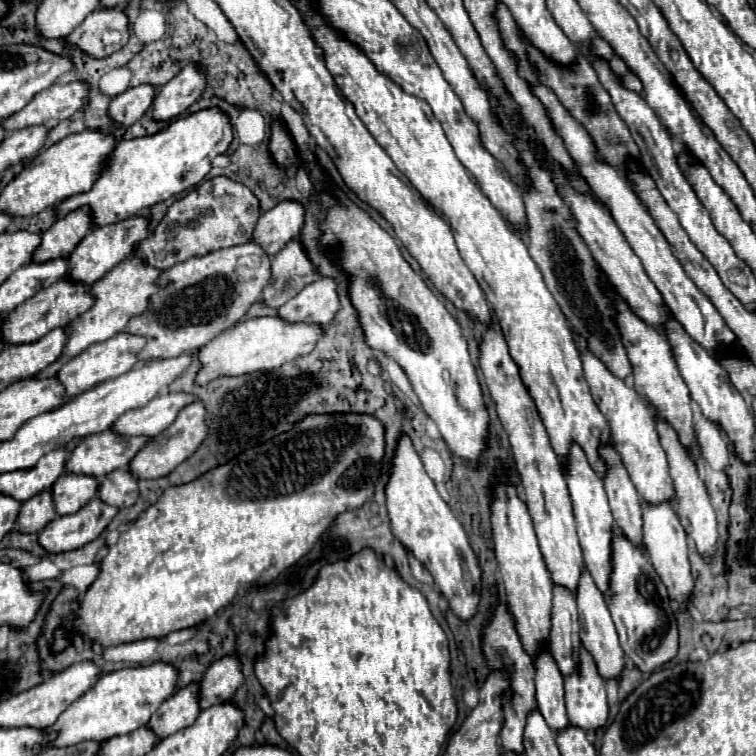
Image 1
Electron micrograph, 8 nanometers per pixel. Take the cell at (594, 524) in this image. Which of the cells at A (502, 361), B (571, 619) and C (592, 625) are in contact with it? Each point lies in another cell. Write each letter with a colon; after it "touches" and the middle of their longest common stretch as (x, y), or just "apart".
A: touches (574, 518)
B: apart
C: touches (595, 583)

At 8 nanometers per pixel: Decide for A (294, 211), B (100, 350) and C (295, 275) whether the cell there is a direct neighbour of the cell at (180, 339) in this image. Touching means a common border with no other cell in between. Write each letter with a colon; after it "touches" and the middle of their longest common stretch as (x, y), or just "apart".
A: touches (262, 249)
B: touches (143, 346)
C: touches (269, 279)

